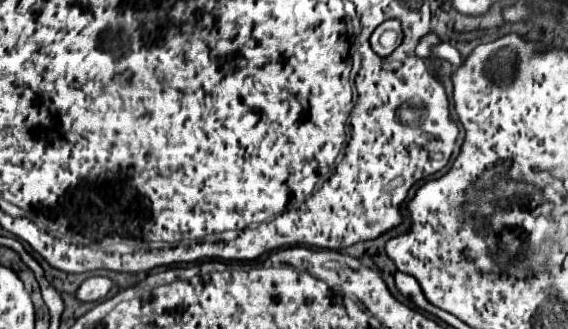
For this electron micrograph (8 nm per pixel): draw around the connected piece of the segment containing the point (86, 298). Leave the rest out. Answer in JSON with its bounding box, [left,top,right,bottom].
[75,277,111,303]

